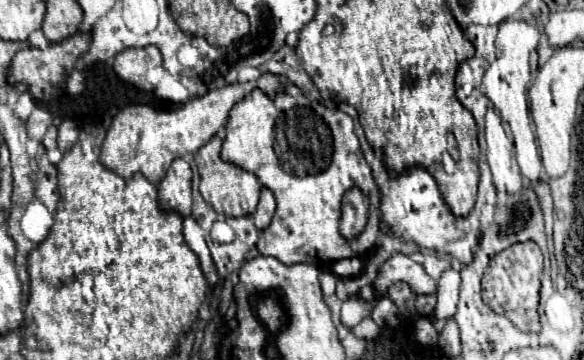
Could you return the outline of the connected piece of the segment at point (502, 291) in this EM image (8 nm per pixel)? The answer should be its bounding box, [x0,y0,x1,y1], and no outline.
[482,242,542,332]

